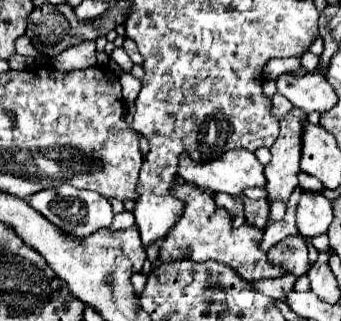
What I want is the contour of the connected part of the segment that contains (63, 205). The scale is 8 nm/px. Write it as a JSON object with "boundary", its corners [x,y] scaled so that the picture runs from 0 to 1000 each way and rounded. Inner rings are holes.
{"boundary":[[[179,573],[179,579],[167,579],[161,598],[167,604],[155,611],[155,592],[120,592],[85,617],[85,636],[144,685],[167,679],[167,704],[179,717],[191,717],[196,729],[214,729],[226,741],[249,741],[249,729],[267,729],[284,710],[326,704],[331,648],[326,648],[320,623],[302,617],[296,604],[279,604],[267,592],[232,592],[208,573]]]}

